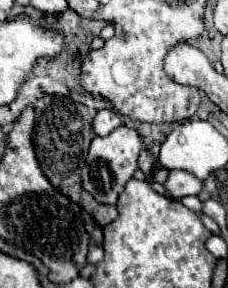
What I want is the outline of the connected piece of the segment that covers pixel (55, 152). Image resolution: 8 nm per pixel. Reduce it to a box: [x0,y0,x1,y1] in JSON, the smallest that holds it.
[33,95,117,227]

